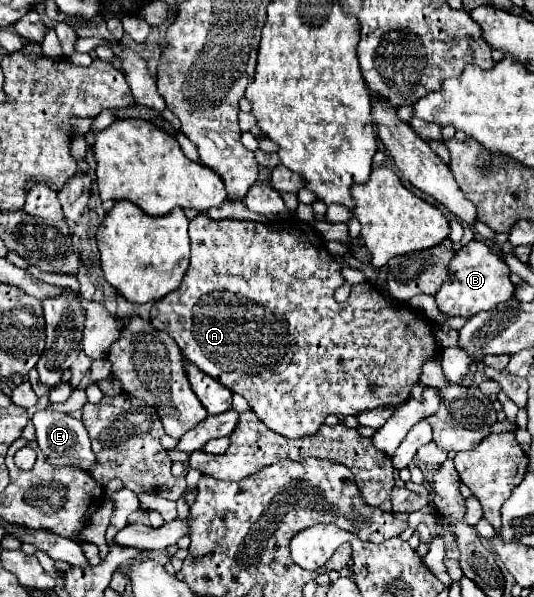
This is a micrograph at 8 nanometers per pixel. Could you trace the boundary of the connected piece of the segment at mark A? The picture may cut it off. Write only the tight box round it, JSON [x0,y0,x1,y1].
[151,214,439,438]

